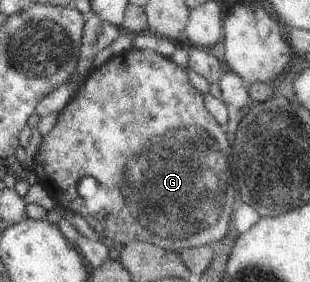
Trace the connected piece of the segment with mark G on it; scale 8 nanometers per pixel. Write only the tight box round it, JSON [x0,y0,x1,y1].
[31,49,233,253]

